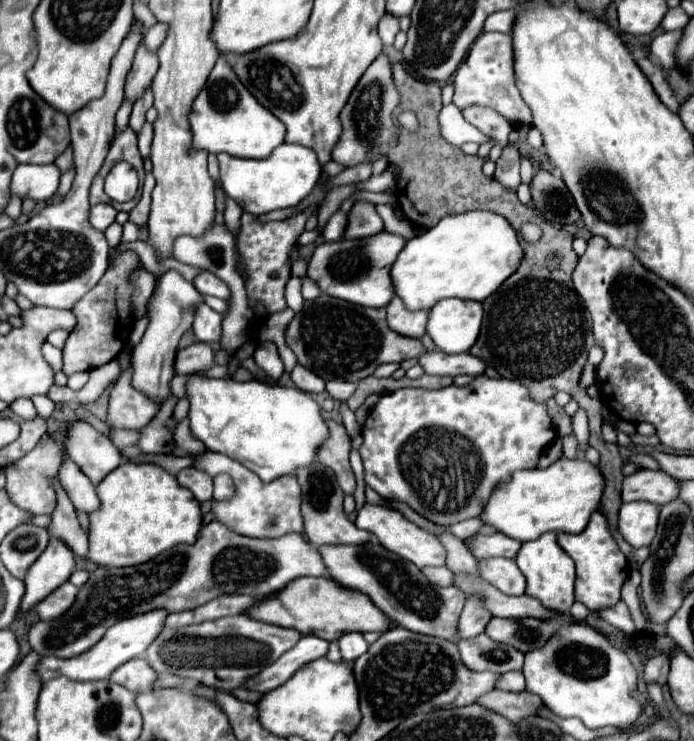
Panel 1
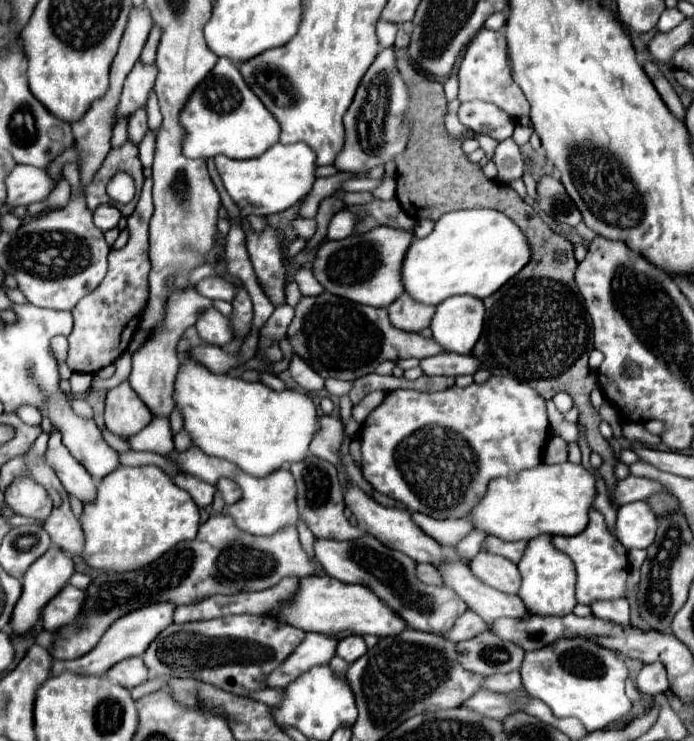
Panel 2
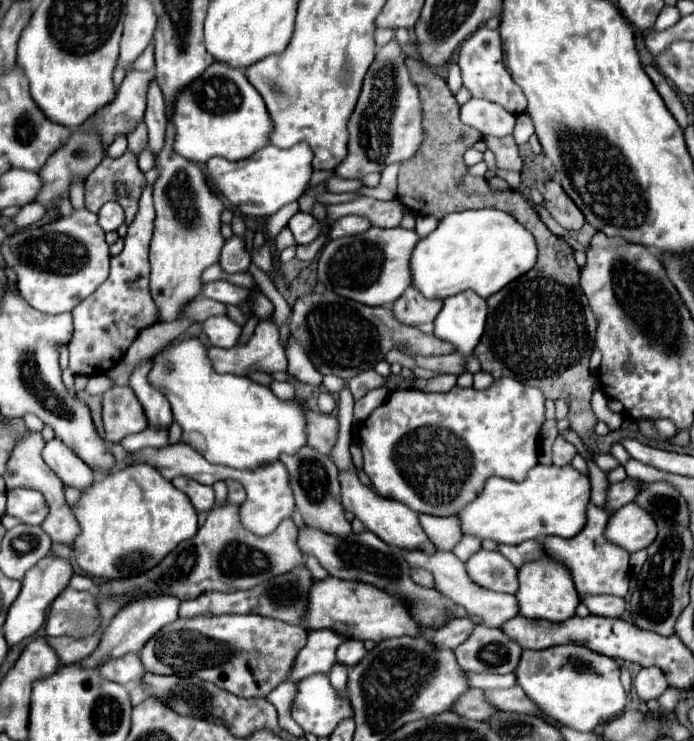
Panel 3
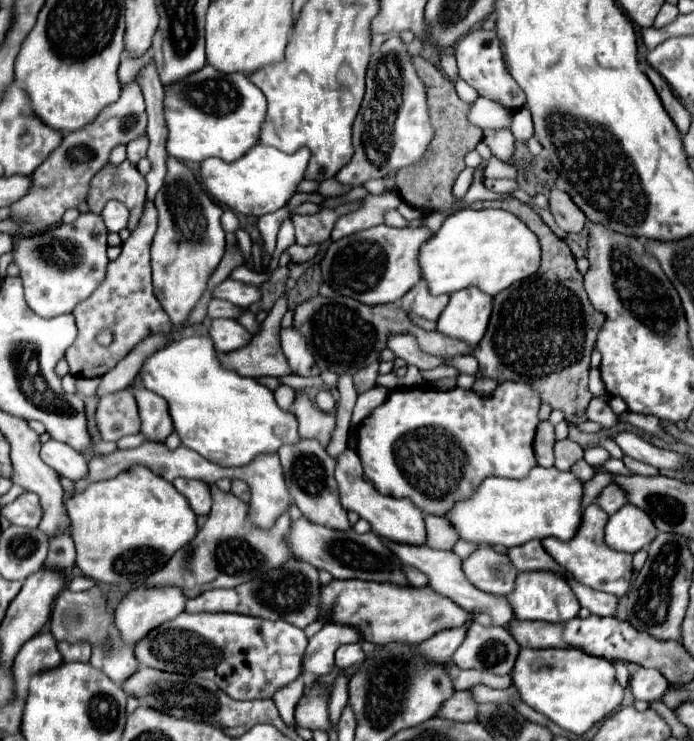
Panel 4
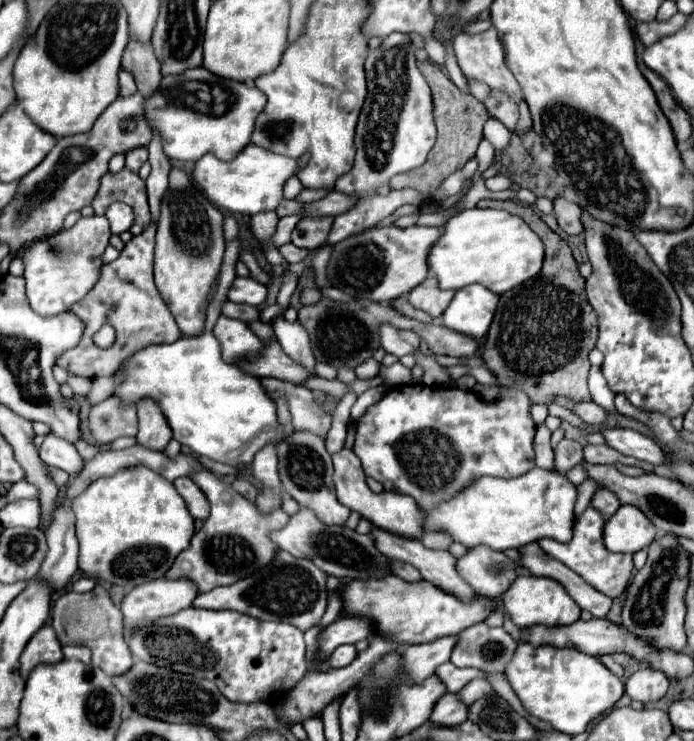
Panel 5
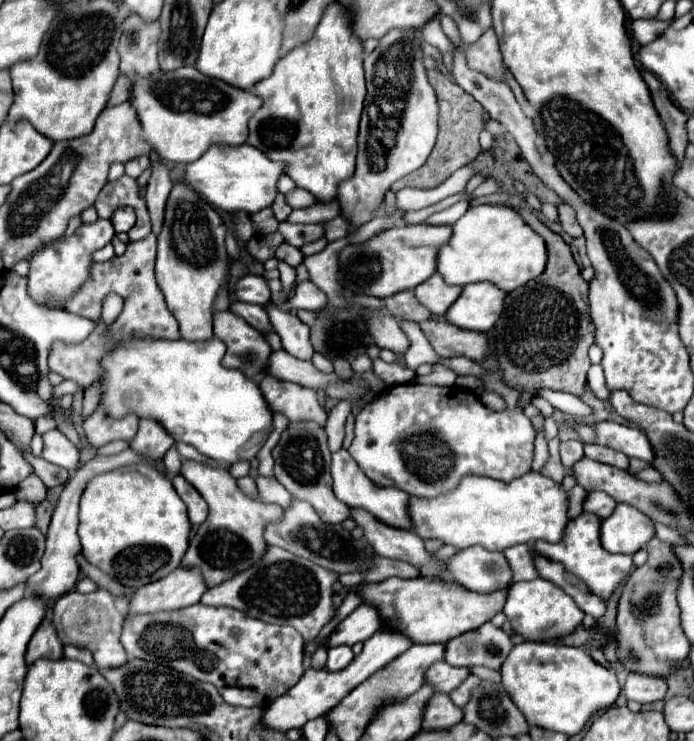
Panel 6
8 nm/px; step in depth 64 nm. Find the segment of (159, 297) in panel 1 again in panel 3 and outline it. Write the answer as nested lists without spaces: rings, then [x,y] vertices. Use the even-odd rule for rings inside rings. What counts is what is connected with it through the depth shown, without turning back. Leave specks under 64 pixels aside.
[[[198,296],[196,300],[190,302],[190,306],[186,306],[186,310],[182,312],[182,316],[192,316],[196,322],[204,322],[210,316],[224,316],[226,314],[226,304]],[[150,360],[142,362],[130,376],[130,388],[134,390],[138,402],[144,408],[144,416],[148,420],[150,428],[170,428],[172,424],[172,412],[170,412],[170,404],[164,398],[162,392],[158,392],[156,388],[150,386],[148,382],[148,370],[150,370]]]

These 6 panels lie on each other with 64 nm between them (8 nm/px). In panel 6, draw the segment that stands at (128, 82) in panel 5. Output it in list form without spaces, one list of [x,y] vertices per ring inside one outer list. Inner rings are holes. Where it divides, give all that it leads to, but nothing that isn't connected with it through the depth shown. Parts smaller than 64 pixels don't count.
[[[118,80],[116,82],[116,86],[112,88],[112,94],[110,94],[110,98],[108,98],[108,104],[106,104],[106,108],[110,108],[110,106],[116,106],[116,104],[122,104],[124,100],[126,100],[126,90],[128,90],[128,84],[126,84],[126,80]]]

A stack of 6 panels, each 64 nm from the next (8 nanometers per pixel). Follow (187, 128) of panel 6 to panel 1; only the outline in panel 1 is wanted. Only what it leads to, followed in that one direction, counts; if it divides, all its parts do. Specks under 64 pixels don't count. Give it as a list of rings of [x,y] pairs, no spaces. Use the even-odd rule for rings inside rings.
[[[226,56],[218,58],[204,88],[192,102],[188,122],[192,130],[192,150],[206,150],[212,154],[226,152],[236,158],[266,158],[284,142],[284,124],[256,102],[238,80]]]

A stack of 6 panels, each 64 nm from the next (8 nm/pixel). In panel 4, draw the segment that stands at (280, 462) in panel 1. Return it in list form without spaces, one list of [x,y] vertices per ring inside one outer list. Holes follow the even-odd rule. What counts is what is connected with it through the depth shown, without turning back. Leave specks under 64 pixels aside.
[[[208,334],[184,336],[168,342],[164,348],[156,350],[144,360],[138,372],[138,380],[146,390],[156,392],[168,402],[168,412],[182,444],[190,450],[196,450],[200,456],[218,466],[246,466],[254,460],[256,454],[276,452],[280,446],[300,440],[300,436],[296,434],[296,418],[292,418],[292,412],[280,410],[274,394],[266,386],[258,384],[254,378],[244,378],[240,374],[234,374],[234,370],[224,368]]]

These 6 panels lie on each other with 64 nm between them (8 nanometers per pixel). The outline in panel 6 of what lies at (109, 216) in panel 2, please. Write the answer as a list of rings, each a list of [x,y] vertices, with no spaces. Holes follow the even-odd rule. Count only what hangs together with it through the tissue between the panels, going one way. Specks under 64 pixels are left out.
[[[118,208],[112,216],[112,224],[116,234],[118,232],[128,232],[136,224],[136,212],[134,208]]]

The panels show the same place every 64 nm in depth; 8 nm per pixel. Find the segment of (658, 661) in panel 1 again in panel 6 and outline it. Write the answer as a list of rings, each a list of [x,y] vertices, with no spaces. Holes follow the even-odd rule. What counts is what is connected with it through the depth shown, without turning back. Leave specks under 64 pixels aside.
[[[628,674],[624,684],[624,694],[628,700],[636,700],[640,704],[662,700],[666,694],[666,682],[660,678],[646,678],[640,674]]]

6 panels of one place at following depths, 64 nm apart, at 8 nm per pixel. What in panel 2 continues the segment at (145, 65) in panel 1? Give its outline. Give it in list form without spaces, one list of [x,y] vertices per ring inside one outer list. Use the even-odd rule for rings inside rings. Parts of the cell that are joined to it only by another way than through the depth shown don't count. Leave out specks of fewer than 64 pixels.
[[[136,64],[132,68],[132,72],[126,76],[126,82],[124,82],[124,88],[122,88],[122,94],[120,94],[120,104],[116,108],[116,114],[114,114],[114,122],[118,118],[130,118],[138,108],[142,108],[148,100],[148,94],[154,86],[154,80],[156,80],[156,66],[144,66],[144,64]]]

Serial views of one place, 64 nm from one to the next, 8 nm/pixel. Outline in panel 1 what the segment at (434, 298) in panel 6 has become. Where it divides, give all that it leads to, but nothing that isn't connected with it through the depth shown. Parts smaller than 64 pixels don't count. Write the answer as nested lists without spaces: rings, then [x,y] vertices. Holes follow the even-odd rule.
[[[396,296],[388,306],[388,326],[404,336],[410,338],[422,338],[422,334],[426,332],[426,324],[428,324],[428,314],[430,310],[408,310],[404,306],[404,302]]]

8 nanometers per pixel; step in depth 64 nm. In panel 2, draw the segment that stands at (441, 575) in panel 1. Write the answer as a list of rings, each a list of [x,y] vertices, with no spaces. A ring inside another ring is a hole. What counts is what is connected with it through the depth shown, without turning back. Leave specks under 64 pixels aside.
[[[418,564],[416,566],[416,578],[424,584],[432,584],[432,586],[440,586],[440,574],[436,574],[436,568],[430,564]]]

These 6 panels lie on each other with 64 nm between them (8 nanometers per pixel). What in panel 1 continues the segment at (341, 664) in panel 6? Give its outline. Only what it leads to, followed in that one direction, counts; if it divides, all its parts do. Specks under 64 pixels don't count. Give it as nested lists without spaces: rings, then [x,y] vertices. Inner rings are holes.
[[[356,632],[344,634],[344,638],[338,640],[338,646],[344,662],[354,662],[358,656],[362,656],[368,650],[368,642],[364,640],[362,634],[356,634]]]

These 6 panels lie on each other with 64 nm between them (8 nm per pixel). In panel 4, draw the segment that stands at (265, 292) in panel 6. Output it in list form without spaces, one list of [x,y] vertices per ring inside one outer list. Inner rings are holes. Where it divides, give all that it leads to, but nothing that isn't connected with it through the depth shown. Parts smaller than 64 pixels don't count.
[[[228,278],[214,290],[214,298],[224,298],[224,300],[240,306],[240,308],[248,308],[262,298],[262,292],[258,286]]]

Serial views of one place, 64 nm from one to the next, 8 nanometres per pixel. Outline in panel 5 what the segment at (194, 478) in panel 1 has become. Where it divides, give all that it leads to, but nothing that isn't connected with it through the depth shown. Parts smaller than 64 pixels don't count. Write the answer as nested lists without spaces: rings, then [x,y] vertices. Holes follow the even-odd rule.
[[[188,476],[176,478],[174,486],[176,486],[178,494],[184,498],[192,518],[194,520],[206,520],[210,514],[210,506],[208,506],[208,500],[204,498],[204,492]]]

